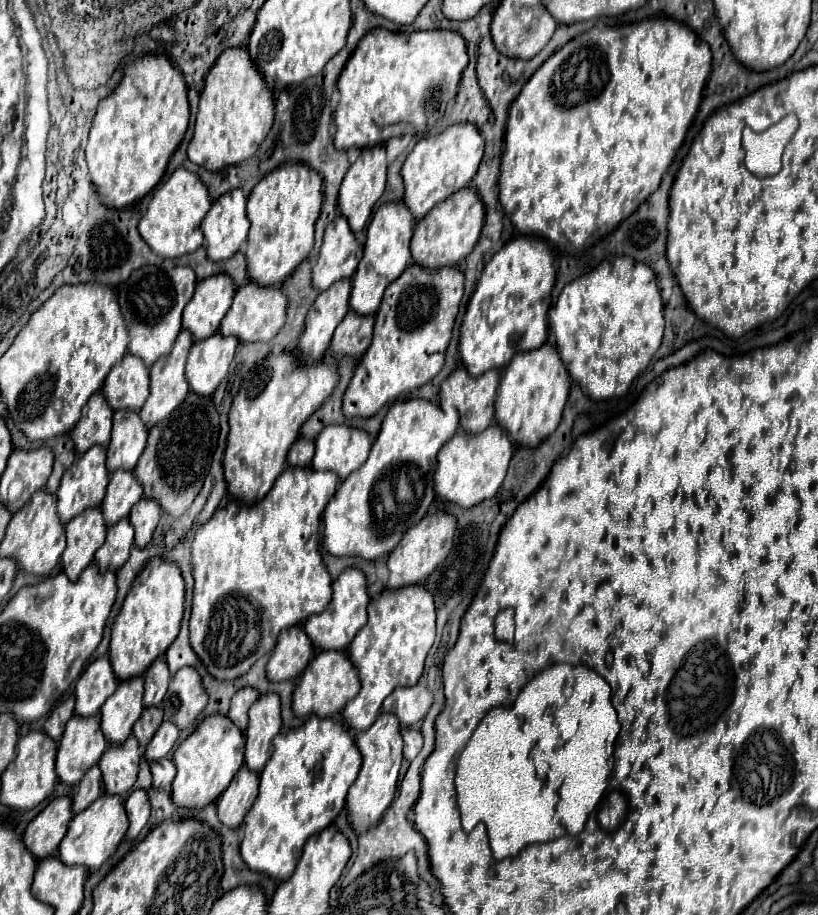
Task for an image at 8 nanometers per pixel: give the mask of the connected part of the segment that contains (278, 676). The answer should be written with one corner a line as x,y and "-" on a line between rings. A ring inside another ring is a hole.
302,626
286,628
278,634
278,644
266,664
266,678
270,682
296,680
314,656
314,646

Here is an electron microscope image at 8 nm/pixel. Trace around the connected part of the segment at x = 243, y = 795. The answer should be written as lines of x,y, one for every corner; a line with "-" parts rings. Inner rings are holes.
242,766
218,800
218,818
228,828
240,828
258,794
258,774

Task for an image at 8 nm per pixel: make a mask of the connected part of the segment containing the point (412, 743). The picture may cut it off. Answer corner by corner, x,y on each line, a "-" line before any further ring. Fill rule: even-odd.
406,728
402,730
402,738
404,738
404,758
410,762
414,760
414,756
418,756
422,748
422,732
416,728

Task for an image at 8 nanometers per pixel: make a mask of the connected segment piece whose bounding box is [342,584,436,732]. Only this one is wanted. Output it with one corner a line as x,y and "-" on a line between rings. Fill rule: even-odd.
422,586
400,588
394,592
382,592
368,604
368,622
358,632
348,648
350,662
356,666
360,676
360,692
344,708
348,726
356,732
364,732
374,724
380,714
384,698
396,686
414,686
424,672
426,654
436,634
436,612
430,592

